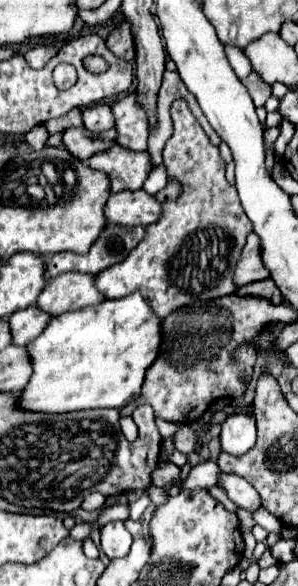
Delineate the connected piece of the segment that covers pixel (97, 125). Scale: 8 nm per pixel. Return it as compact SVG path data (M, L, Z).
M95 104L83 110L83 126L91 132L107 132L115 126L111 108L107 104Z

